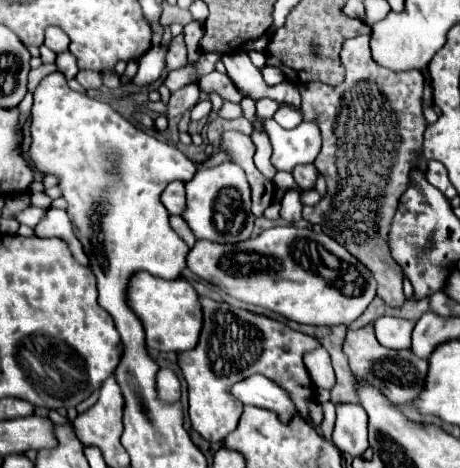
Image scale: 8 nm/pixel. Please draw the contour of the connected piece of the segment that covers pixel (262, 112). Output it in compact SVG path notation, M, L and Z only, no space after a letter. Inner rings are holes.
M270 98L259 100L256 104L256 120L254 120L254 124L252 124L254 130L266 132L266 130L262 128L262 122L264 122L266 118L272 118L276 110L278 110L278 102L276 102L276 100L270 100Z

